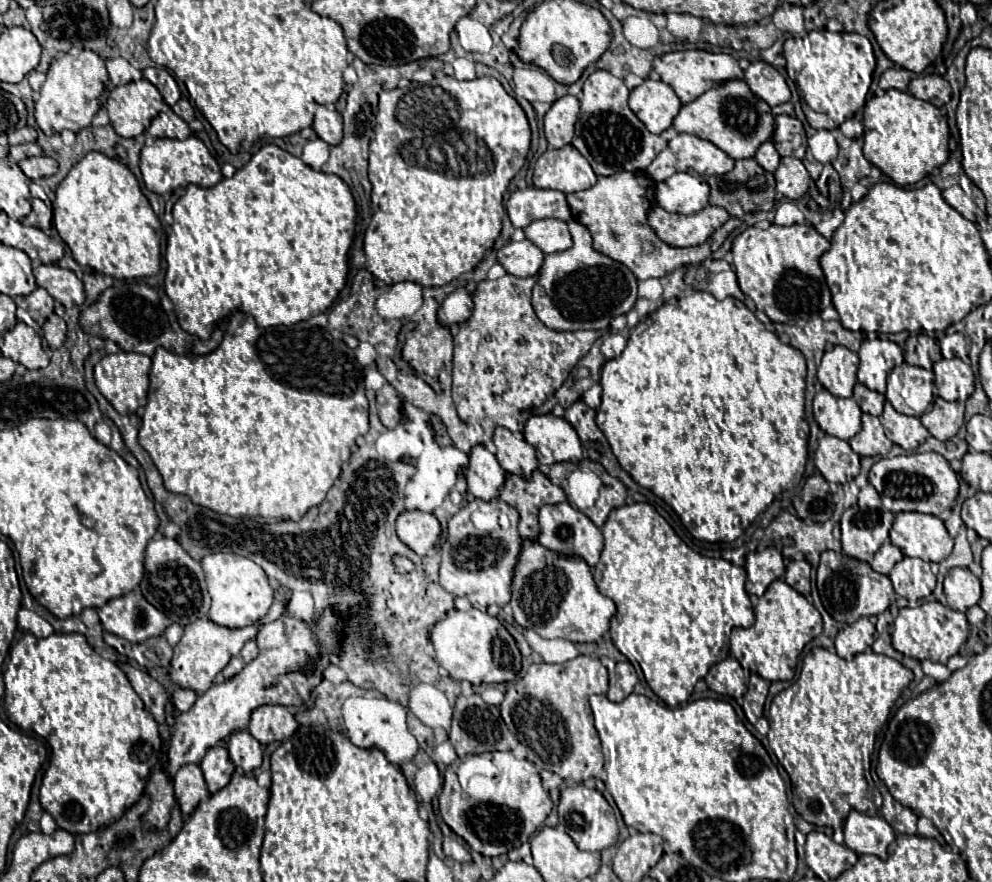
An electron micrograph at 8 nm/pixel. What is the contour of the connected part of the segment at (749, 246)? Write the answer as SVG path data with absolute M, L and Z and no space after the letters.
M811 224L777 226L767 230L747 228L733 240L733 270L745 296L755 302L755 308L765 312L769 320L795 324L807 322L813 314L831 306L831 292L827 288L819 258L831 248Z

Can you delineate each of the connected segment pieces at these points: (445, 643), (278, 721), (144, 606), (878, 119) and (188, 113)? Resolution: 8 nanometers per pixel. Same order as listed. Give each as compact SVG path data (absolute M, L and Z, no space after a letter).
M477 608L447 612L447 616L435 624L431 642L435 646L435 660L453 680L469 680L473 686L509 682L515 680L517 672L521 670L521 654L513 636L497 618Z
M259 706L251 714L249 732L261 742L269 744L275 740L287 740L297 730L297 720L287 706Z
M129 592L113 598L97 612L107 632L129 642L145 642L147 638L161 636L171 622L163 612L149 604L141 592Z
M891 88L883 96L869 99L865 104L863 126L865 158L899 186L919 182L949 158L947 118L943 118L939 108L935 108L931 102L917 100L907 92Z
M182 98L173 106L173 110L175 110L175 114L179 116L179 118L183 118L185 122L191 122L195 116L193 116L193 106L189 104L188 99Z

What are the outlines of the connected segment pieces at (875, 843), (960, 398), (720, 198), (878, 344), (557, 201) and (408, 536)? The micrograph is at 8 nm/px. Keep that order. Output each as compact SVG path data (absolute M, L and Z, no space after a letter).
M851 810L845 820L845 844L857 854L875 854L887 860L887 846L895 840L893 828L881 816L867 816Z
M959 357L942 359L933 366L937 396L949 402L965 402L973 394L975 376L971 366Z
M753 158L749 160L737 160L735 168L723 176L707 176L705 178L709 188L711 188L711 204L725 208L731 216L739 214L739 204L743 212L761 212L761 210L771 210L775 204L775 178L771 172L763 170Z
M865 340L859 348L859 360L859 382L885 394L887 374L903 362L903 350L891 340Z
M535 186L515 190L505 206L515 228L525 228L529 222L541 218L571 220L567 198L559 190L541 190Z
M405 510L399 514L395 524L399 540L409 546L419 556L427 554L427 550L435 548L439 542L439 520L433 514L421 510Z

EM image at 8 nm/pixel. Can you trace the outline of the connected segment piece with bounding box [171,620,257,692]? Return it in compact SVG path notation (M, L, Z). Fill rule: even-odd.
M195 620L185 626L185 634L179 640L179 644L173 648L173 658L171 658L171 678L183 686L191 688L195 692L205 692L219 670L227 666L227 662L241 652L243 644L247 640L253 640L257 634L257 626L247 626L247 628L223 628L213 624L211 620Z

